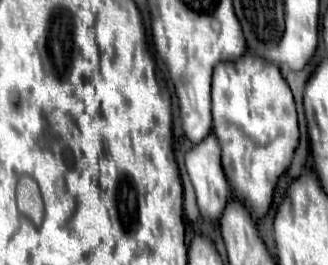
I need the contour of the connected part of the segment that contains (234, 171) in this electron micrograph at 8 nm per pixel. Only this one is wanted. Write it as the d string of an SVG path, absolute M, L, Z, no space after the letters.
M243 54L237 62L217 64L211 92L213 134L221 146L221 164L229 188L259 222L271 208L279 178L289 170L299 144L297 110L293 94L275 64L255 54Z

